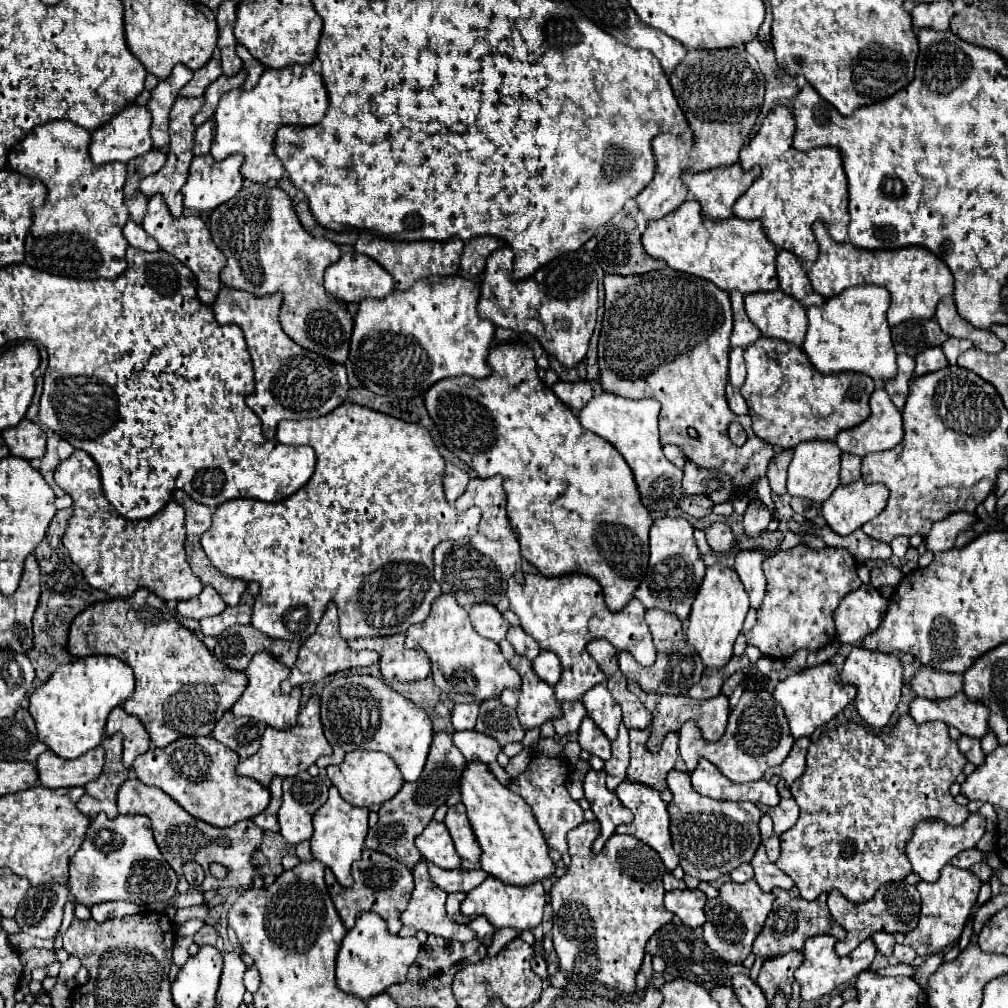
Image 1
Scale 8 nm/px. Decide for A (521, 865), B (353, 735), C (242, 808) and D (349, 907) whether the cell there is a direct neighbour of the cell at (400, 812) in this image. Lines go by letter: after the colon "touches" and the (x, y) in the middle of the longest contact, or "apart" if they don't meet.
A: touches (461, 775)
B: touches (424, 763)
C: apart
D: touches (388, 856)

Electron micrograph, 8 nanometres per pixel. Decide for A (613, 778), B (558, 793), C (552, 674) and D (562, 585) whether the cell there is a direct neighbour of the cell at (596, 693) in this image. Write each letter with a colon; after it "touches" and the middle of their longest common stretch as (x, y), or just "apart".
A: touches (617, 731)
B: apart
C: apart
D: touches (591, 688)

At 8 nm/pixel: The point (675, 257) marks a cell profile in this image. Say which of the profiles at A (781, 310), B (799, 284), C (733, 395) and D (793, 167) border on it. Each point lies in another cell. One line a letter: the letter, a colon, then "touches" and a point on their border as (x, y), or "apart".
A: touches (761, 291)
B: touches (776, 270)
C: apart
D: touches (763, 229)

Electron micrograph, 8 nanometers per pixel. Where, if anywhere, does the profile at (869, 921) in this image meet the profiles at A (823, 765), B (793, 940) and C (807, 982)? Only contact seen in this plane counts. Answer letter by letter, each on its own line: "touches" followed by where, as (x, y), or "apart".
A: touches (866, 899)
B: touches (829, 911)
C: touches (851, 951)

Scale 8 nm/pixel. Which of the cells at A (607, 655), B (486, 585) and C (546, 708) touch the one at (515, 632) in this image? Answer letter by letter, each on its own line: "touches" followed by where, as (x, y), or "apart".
A: apart
B: apart
C: touches (524, 656)

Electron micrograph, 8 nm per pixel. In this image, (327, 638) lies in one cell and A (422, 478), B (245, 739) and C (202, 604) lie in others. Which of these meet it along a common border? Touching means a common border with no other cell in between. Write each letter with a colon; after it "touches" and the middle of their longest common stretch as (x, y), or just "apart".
A: touches (321, 618)
B: apart
C: apart

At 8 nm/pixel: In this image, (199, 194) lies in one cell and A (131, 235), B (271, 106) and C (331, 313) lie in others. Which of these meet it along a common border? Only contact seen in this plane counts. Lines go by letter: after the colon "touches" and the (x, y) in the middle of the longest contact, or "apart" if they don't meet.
A: apart
B: touches (227, 157)
C: touches (227, 200)

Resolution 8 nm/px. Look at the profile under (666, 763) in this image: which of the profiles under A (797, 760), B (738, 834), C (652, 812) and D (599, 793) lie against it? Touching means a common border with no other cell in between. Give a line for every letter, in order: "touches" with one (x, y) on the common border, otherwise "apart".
A: apart
B: touches (666, 778)
C: touches (643, 784)
D: apart

